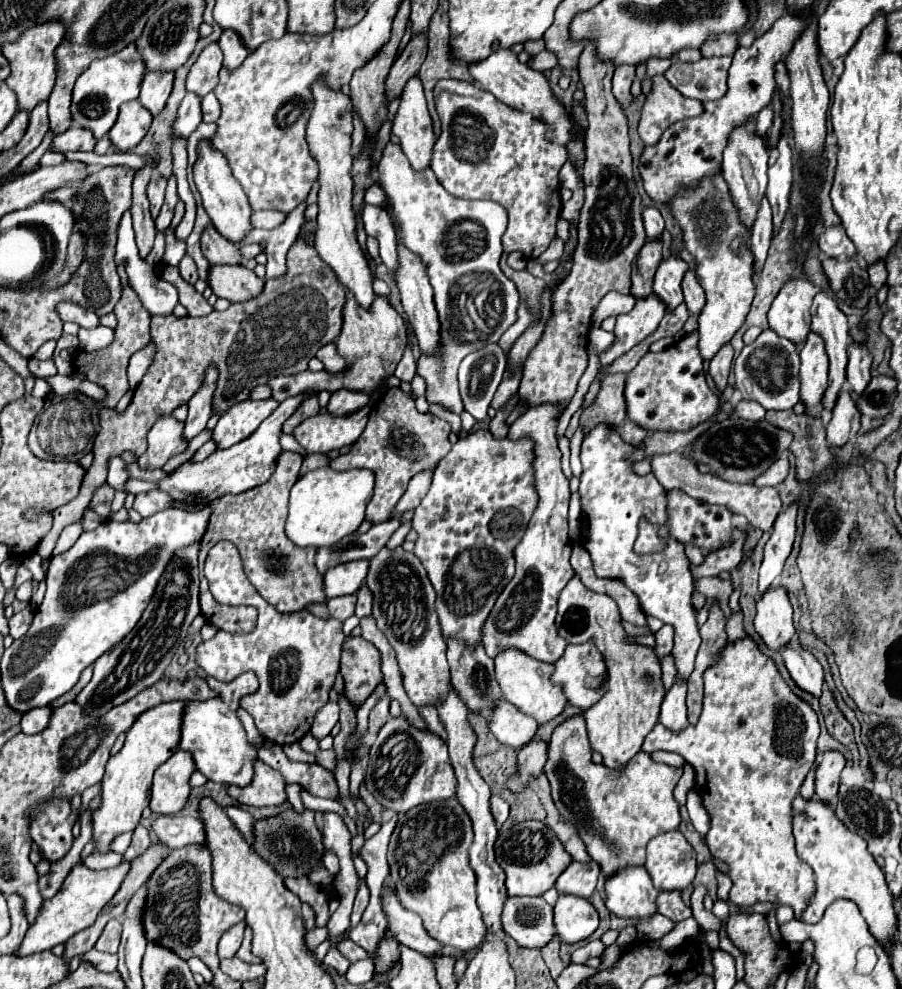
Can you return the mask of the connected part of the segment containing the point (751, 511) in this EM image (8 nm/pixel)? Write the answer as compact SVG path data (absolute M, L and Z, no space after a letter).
M674 451L670 455L658 455L658 457L654 457L652 459L652 469L654 469L656 479L662 483L662 487L666 491L670 491L670 489L682 489L690 497L696 497L700 501L716 503L716 505L726 505L734 513L744 515L752 527L762 529L762 531L768 531L772 527L778 511L782 509L782 501L780 501L780 497L778 497L778 493L776 493L774 487L758 489L756 485L734 485L734 483L726 483L726 481L718 479L716 475L700 473L698 467L696 467L696 463L690 461L690 459L686 459L682 455L682 451Z

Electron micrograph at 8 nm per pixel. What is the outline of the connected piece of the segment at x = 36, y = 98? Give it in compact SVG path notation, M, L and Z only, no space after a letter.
M46 23L42 27L32 27L18 39L18 43L2 45L2 53L6 53L6 59L12 67L10 77L6 79L6 85L18 95L18 113L26 111L32 113L34 107L42 101L48 101L50 91L56 81L56 69L54 69L54 47L58 41L62 41L66 29L62 23Z

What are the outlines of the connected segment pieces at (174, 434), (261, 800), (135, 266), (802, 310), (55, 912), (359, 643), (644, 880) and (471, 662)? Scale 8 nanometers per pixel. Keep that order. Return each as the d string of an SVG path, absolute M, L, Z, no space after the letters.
M158 415L148 433L148 449L138 457L138 465L142 469L160 469L170 457L176 457L186 449L188 439L184 439L184 423L174 419L174 415Z
M256 759L252 783L246 787L228 785L226 789L230 797L234 797L238 803L244 805L280 805L286 801L284 785L286 781L278 771Z
M126 211L120 219L120 225L118 225L118 245L116 245L116 261L118 265L124 265L126 269L126 275L128 275L128 283L130 287L136 291L136 295L140 297L142 301L142 307L152 313L152 315L172 315L176 303L178 303L178 291L174 285L162 281L156 276L153 266L148 265L144 259L140 259L138 255L138 247L136 247L136 241L134 241L134 231L132 231L132 219L130 219L130 213Z
M804 277L788 279L768 311L770 329L794 343L804 341L810 331L810 305L816 293Z
M122 861L118 867L102 869L102 871L88 869L86 865L72 867L72 871L64 879L60 891L52 899L44 899L44 903L42 903L42 907L38 911L36 921L26 931L26 937L24 937L22 945L14 951L14 955L16 957L26 957L26 955L34 955L34 953L52 949L52 947L56 947L60 943L66 943L72 935L76 935L78 931L82 931L90 923L94 923L96 921L96 915L100 913L100 909L118 891L118 887L120 887L122 879L126 877L126 871L128 869L130 869L130 863L128 861Z
M348 635L342 645L340 675L344 677L346 697L360 705L376 685L382 683L380 651L362 637Z
M624 867L614 871L604 881L606 907L618 917L648 917L656 911L658 891L646 867Z
M450 639L448 641L448 663L450 663L450 675L452 685L458 689L462 701L468 703L468 709L490 709L498 699L502 699L502 693L498 691L498 683L494 683L494 661L486 655L484 647L468 649L462 641Z

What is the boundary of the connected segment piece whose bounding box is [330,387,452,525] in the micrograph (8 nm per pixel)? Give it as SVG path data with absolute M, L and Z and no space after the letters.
M388 387L382 399L374 405L368 425L360 435L360 439L352 445L348 453L332 459L330 467L334 471L366 467L376 473L374 497L366 509L366 521L376 525L392 517L392 511L400 501L400 497L404 495L410 477L416 475L418 471L436 467L438 461L450 451L450 441L448 441L450 433L452 429L448 421L432 413L420 413L414 405L412 395L404 393L400 387Z

